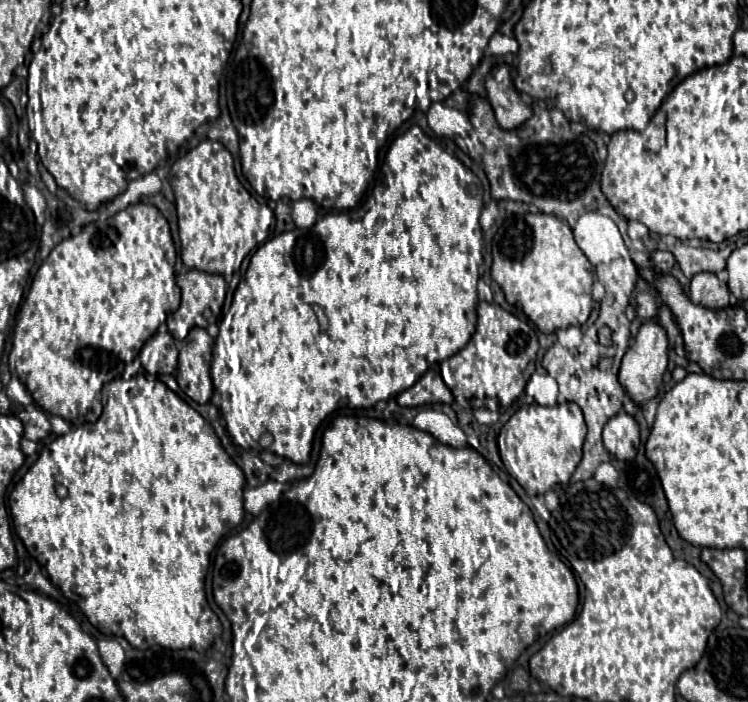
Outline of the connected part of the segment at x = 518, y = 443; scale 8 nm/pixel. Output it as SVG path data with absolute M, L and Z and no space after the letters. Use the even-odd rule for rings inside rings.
M567 402L553 408L529 404L515 412L501 428L497 445L507 472L517 478L517 482L529 496L537 496L569 482L577 464L581 462L585 434L587 426L577 404Z

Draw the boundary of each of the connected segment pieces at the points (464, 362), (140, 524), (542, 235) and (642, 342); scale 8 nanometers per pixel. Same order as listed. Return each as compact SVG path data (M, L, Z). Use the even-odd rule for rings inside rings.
M479 302L477 316L477 330L469 344L440 364L440 374L460 406L471 409L486 406L491 400L487 398L490 393L495 394L492 400L499 400L505 408L523 394L529 376L535 372L535 358L539 350L537 334L527 322L503 310L499 304Z
M136 374L131 380L117 378L106 383L102 392L103 412L99 416L99 420L93 422L93 424L73 426L69 434L57 436L49 446L45 446L41 450L37 462L29 468L29 472L23 476L23 480L9 494L9 508L11 508L15 532L23 540L27 552L41 566L45 566L45 570L49 572L51 582L57 588L61 588L65 598L69 598L71 602L77 604L77 608L89 618L89 622L101 634L125 638L133 648L141 650L156 645L156 648L169 648L171 650L193 648L199 653L207 652L207 648L221 634L221 630L231 629L231 623L213 598L213 562L211 562L209 568L209 556L210 561L215 560L217 549L213 550L213 548L217 546L217 542L225 534L229 534L229 530L239 526L245 516L243 505L245 476L243 476L243 471L223 450L213 426L207 420L203 420L199 412L195 412L185 400L181 400L173 390L169 390L158 378L153 380L153 377L148 377L145 374ZM55 484L63 484L67 488L65 498L59 498L55 494Z
M549 214L509 216L493 238L491 276L503 290L509 304L519 306L525 316L535 322L541 332L555 332L567 326L581 326L587 322L593 308L593 268L587 256L573 240L567 222Z
M643 322L639 328L639 334L635 338L635 346L631 346L621 362L621 370L619 370L619 382L623 384L623 388L631 394L631 398L635 400L635 404L643 404L651 398L657 396L659 388L661 388L661 380L667 368L667 348L669 348L669 338L667 338L667 330L655 322Z

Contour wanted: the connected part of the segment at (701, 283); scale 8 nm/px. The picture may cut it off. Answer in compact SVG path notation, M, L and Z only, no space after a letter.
M699 272L691 278L691 300L703 304L705 308L727 308L729 306L729 288L713 272Z

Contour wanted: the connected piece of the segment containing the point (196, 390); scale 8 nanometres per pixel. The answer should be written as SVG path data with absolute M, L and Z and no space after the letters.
M193 328L183 340L179 350L179 368L175 380L179 388L197 404L211 400L213 382L211 382L211 352L213 338L205 328Z

